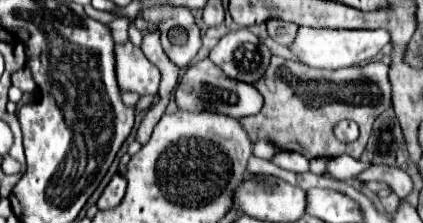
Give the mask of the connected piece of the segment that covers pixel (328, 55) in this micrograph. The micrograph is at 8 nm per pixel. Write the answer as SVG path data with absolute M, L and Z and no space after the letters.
M300 27L294 45L290 45L290 51L308 67L316 69L342 69L352 67L360 63L370 63L384 45L390 43L386 29L362 29L362 31L348 31L348 29L312 29L312 27Z

